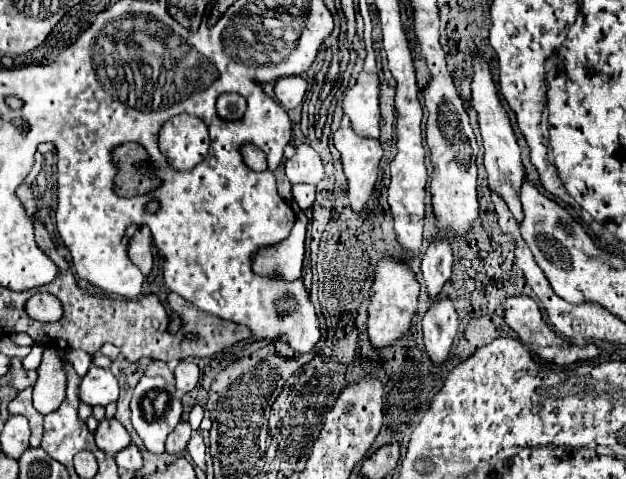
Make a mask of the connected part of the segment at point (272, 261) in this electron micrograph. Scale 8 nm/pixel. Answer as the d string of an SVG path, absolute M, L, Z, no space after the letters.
M300 211L296 215L296 221L285 242L275 244L269 250L257 252L253 258L253 270L257 274L267 274L267 272L279 272L287 280L295 280L301 276L303 268L303 258L305 258L305 239L308 219Z

